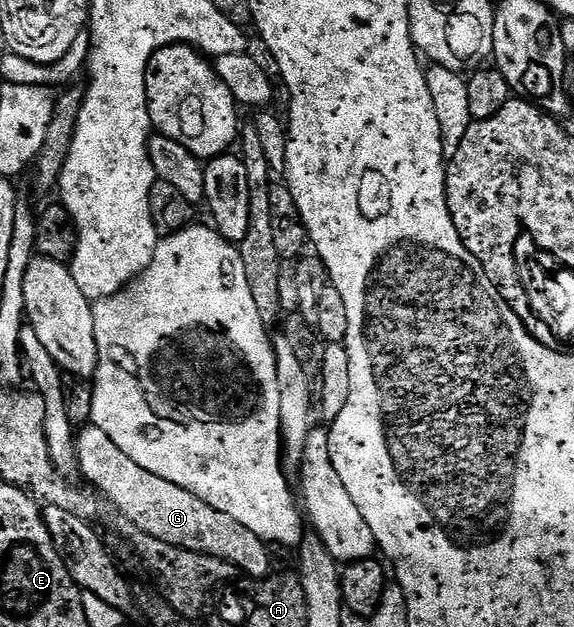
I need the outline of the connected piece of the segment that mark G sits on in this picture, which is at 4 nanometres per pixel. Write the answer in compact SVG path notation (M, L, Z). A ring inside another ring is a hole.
M93 426L79 428L82 429L78 432L74 452L78 455L78 468L83 476L81 479L89 487L101 492L113 504L115 513L128 518L128 522L132 522L139 532L184 550L215 556L233 564L239 573L258 576L254 578L271 575L267 541L252 534L248 526L240 526L236 518L220 514L220 510L208 506L208 502L196 498L196 494L176 486L176 482L148 474L148 470L144 470L144 466L136 466L136 462L132 462L132 458L128 458L128 454L124 454L124 450L120 450L120 446L116 446L116 442L104 434L104 430Z

